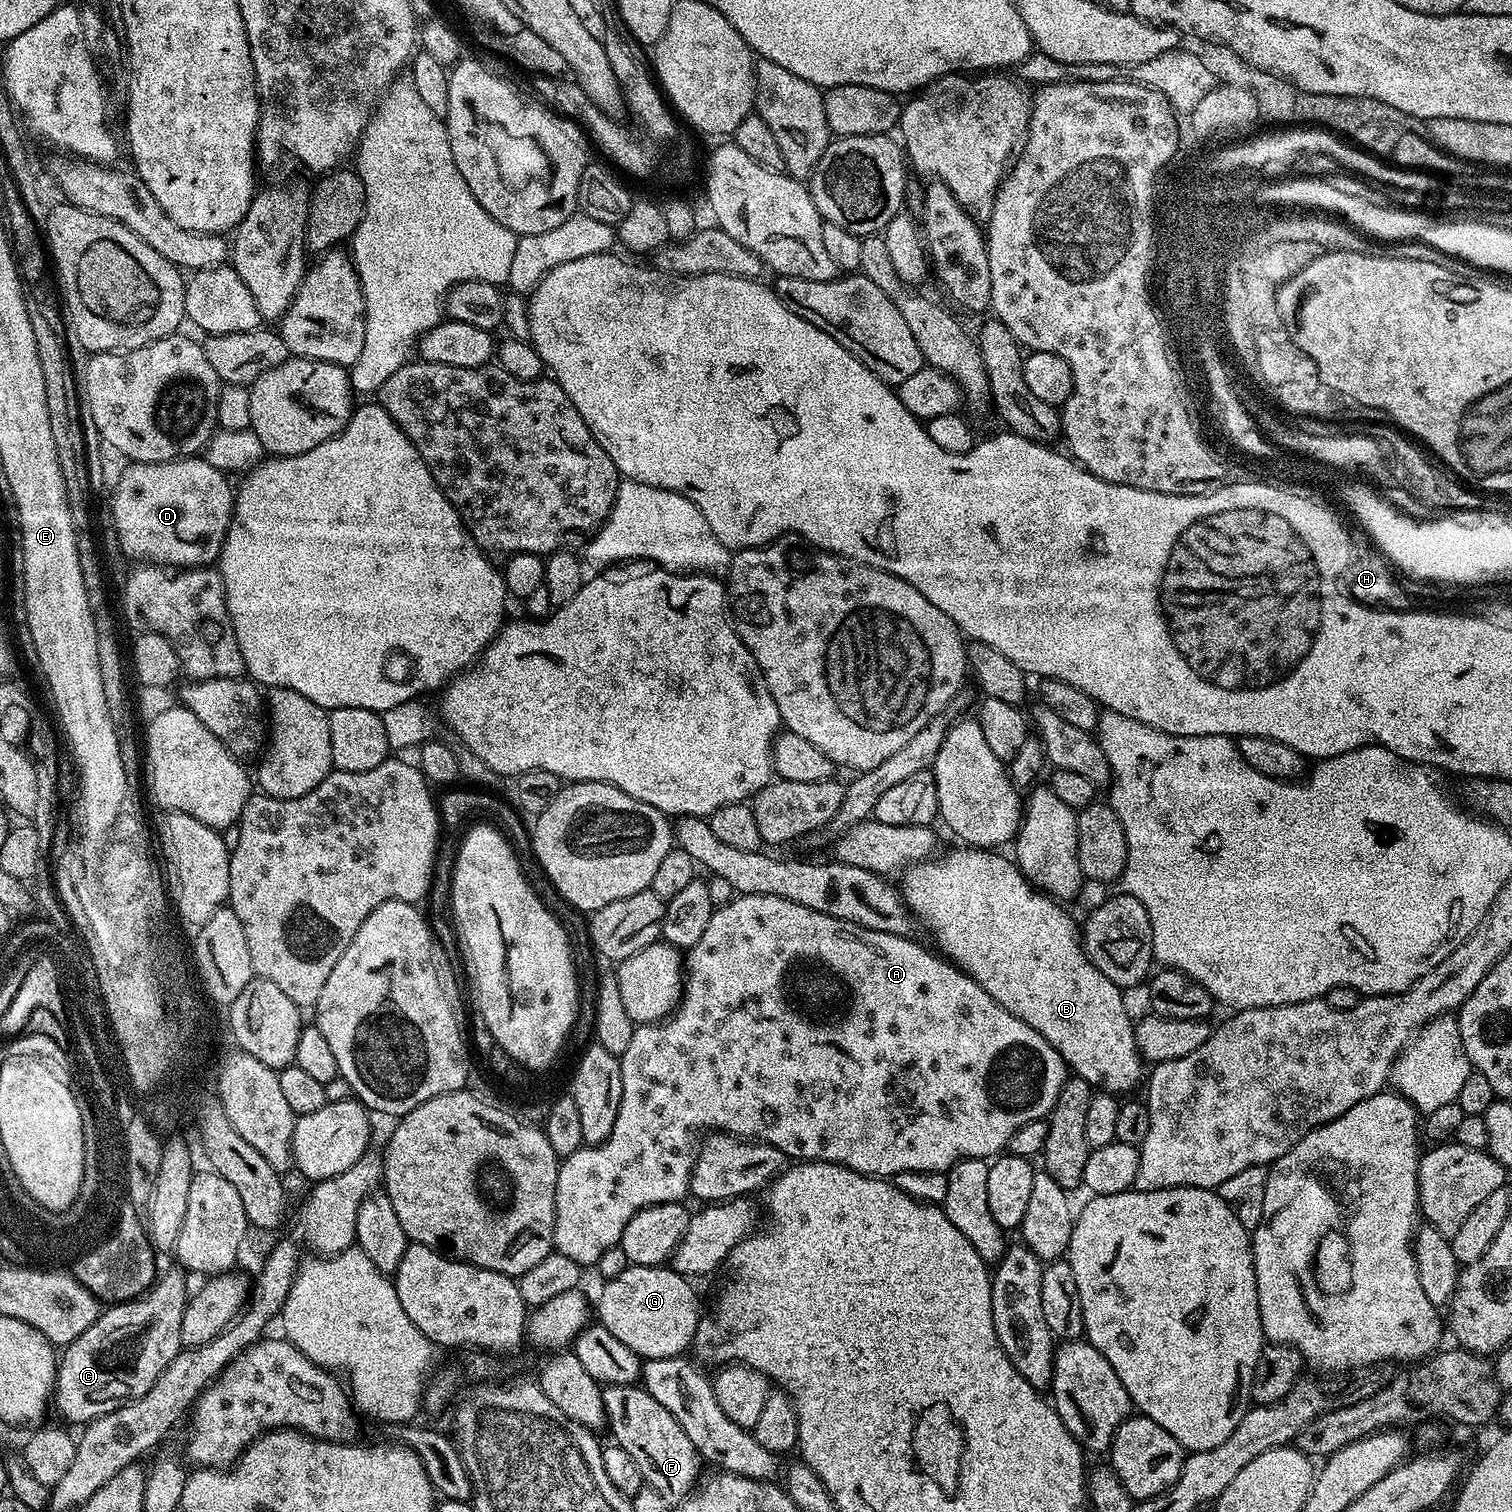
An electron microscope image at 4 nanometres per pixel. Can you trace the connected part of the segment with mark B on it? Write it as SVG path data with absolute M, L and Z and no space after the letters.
M956 847L960 848L945 856L921 860L903 873L902 895L912 915L932 931L935 947L951 963L981 984L994 1002L1038 1030L1075 1075L1101 1092L1130 1091L1140 1080L1142 1065L1142 1057L1136 1049L1134 1020L1128 1017L1125 993L1089 960L1078 924L1060 909L1063 907L1053 897L1029 884L1009 857L1008 861L996 850Z

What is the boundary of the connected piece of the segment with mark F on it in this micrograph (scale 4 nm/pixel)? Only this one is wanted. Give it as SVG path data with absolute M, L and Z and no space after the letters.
M609 1384L603 1389L603 1396L606 1424L609 1429L612 1427L611 1439L638 1462L645 1485L669 1498L687 1496L701 1479L702 1461L694 1450L694 1442L686 1438L686 1430L678 1426L674 1414L654 1402L644 1387L636 1384Z

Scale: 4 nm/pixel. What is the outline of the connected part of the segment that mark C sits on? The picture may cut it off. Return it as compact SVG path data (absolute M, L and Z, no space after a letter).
M183 1271L168 1272L159 1277L145 1294L135 1300L113 1303L105 1307L92 1325L76 1340L69 1342L63 1349L56 1370L54 1389L54 1408L61 1412L72 1424L83 1426L97 1420L110 1410L129 1404L131 1400L142 1398L154 1382L174 1362L181 1350L182 1314L190 1299L189 1277Z

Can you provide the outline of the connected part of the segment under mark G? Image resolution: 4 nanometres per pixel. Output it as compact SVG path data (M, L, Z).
M634 1264L618 1278L607 1281L600 1292L600 1301L595 1301L594 1312L598 1323L618 1342L630 1346L644 1360L670 1358L687 1353L696 1338L696 1327L702 1309L696 1305L696 1292L685 1277L673 1272L671 1267L642 1266Z

